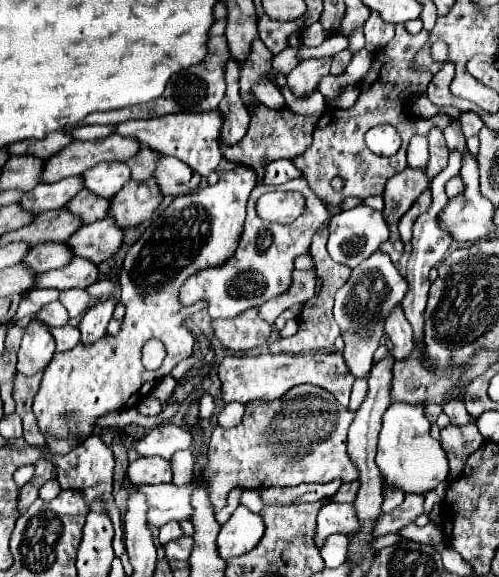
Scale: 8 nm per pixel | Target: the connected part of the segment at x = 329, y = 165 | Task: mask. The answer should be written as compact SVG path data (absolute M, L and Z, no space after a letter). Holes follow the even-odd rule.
M398 23L394 39L384 47L380 57L372 59L368 75L358 83L360 97L356 104L346 110L329 109L319 118L319 125L313 132L312 147L304 155L300 155L300 159L294 159L294 165L304 171L304 177L310 183L312 191L316 191L316 195L320 195L324 201L334 205L350 195L360 197L360 199L366 199L370 195L380 195L380 191L384 191L386 179L390 179L392 175L396 175L408 167L406 165L406 147L408 147L410 139L414 135L428 135L428 131L432 127L444 129L454 121L446 113L438 113L430 119L420 119L420 117L416 119L404 107L406 97L402 97L402 95L410 95L414 91L418 91L418 93L426 91L428 83L432 81L432 73L408 71L408 77L406 77L406 69L410 69L414 55L420 51L420 47L426 41L428 41L428 33L424 29L418 35L410 35L406 31L404 23ZM380 123L394 125L402 137L402 147L392 157L372 155L372 151L368 149L368 145L364 141L366 131ZM334 177L340 177L344 181L344 187L340 191L334 191L330 185L330 181Z

